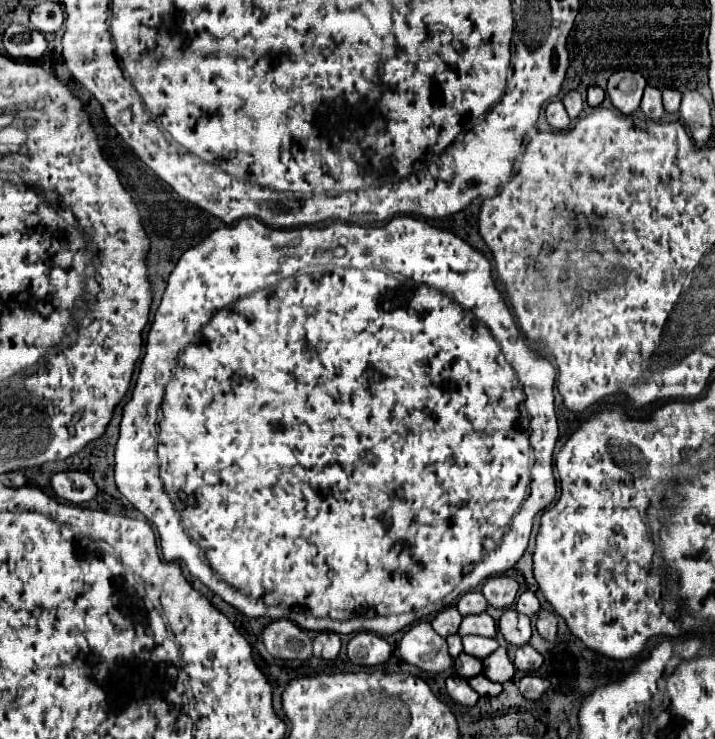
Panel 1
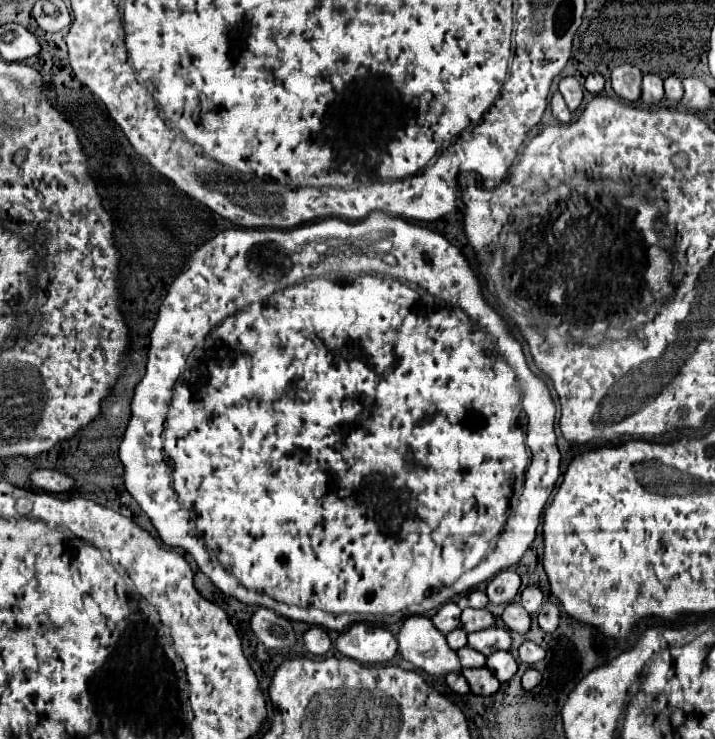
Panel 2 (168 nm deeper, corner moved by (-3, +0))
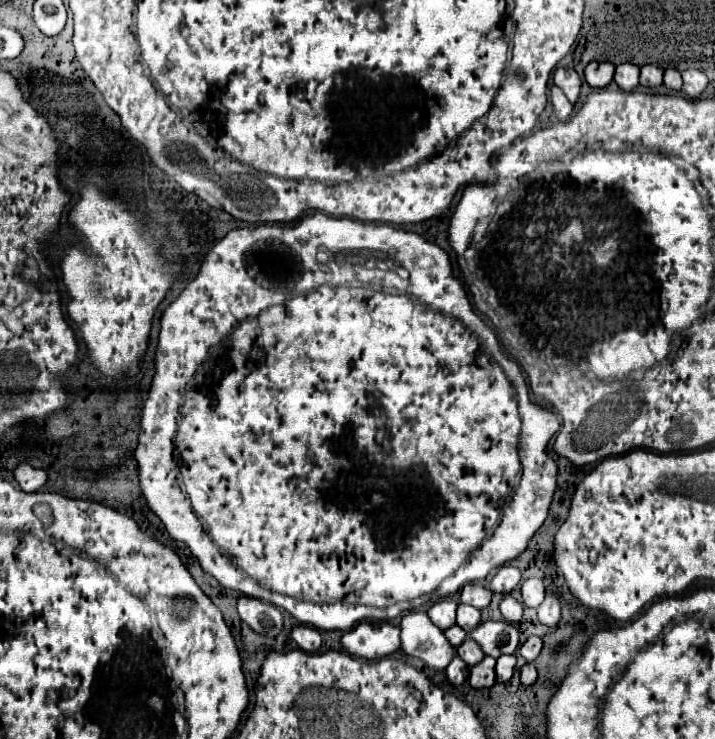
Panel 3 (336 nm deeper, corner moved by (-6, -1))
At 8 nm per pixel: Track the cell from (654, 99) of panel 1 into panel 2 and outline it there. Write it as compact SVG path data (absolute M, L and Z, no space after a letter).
M651 73L643 75L641 99L645 105L653 105L663 99L663 79L659 75L651 75Z

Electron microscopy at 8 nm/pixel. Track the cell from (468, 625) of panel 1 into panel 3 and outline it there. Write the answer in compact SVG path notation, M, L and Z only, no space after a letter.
M460 604L458 606L458 618L456 618L456 624L460 628L464 628L466 632L470 632L472 628L476 628L480 624L480 610L474 608L474 606L466 606L466 604Z

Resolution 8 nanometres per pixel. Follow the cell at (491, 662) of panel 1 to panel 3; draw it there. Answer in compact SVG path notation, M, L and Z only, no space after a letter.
M500 656L496 660L496 680L508 682L514 674L514 666L516 666L516 656Z

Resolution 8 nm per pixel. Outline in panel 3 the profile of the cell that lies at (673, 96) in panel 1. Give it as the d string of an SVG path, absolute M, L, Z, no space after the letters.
M668 68L664 72L664 88L670 90L670 92L680 92L682 90L682 76L680 76L678 70Z

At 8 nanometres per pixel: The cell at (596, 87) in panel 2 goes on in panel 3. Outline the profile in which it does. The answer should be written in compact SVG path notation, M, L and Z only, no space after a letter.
M592 62L586 66L584 76L592 88L606 88L612 82L614 66L610 62Z

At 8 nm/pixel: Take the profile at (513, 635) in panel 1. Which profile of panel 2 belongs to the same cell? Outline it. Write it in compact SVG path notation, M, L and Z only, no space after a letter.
M509 603L503 611L503 621L511 631L517 633L527 633L531 627L531 615L519 605L519 603Z

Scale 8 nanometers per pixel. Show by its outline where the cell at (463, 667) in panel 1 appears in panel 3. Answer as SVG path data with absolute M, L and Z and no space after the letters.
M464 640L460 646L458 646L458 656L468 664L468 666L474 666L474 664L478 664L478 662L482 662L482 658L484 658L484 652L482 652L482 648L474 642L474 640Z

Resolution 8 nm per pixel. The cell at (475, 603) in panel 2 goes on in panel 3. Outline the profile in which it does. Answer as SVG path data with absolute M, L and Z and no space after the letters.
M466 584L460 592L460 602L462 604L470 604L478 610L486 608L492 600L492 592L488 588L484 588L482 584Z

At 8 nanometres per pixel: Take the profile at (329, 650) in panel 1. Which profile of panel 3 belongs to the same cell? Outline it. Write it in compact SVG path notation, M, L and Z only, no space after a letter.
M304 624L296 626L296 628L292 630L292 638L294 638L294 642L296 642L302 650L306 650L306 652L318 652L320 646L322 646L322 636L320 636L320 632L318 632L316 628L312 628L312 626L304 626Z

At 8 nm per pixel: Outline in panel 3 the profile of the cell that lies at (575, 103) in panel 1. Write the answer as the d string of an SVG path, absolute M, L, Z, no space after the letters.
M558 68L558 70L554 72L554 84L566 94L566 98L568 98L572 104L578 102L582 80L580 80L580 76L576 74L574 68Z

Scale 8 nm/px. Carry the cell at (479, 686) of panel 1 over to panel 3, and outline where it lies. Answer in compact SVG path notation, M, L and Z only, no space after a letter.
M486 656L480 664L472 666L470 668L470 678L468 678L470 686L476 688L476 690L480 690L480 688L492 688L496 684L494 664L496 664L496 660L490 658L490 656Z

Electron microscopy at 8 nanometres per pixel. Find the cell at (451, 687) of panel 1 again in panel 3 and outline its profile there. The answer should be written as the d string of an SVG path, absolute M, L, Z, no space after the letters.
M456 656L456 658L448 664L448 668L446 668L446 678L448 678L450 684L462 686L462 684L468 680L468 672L470 672L470 668L466 666L466 662Z

